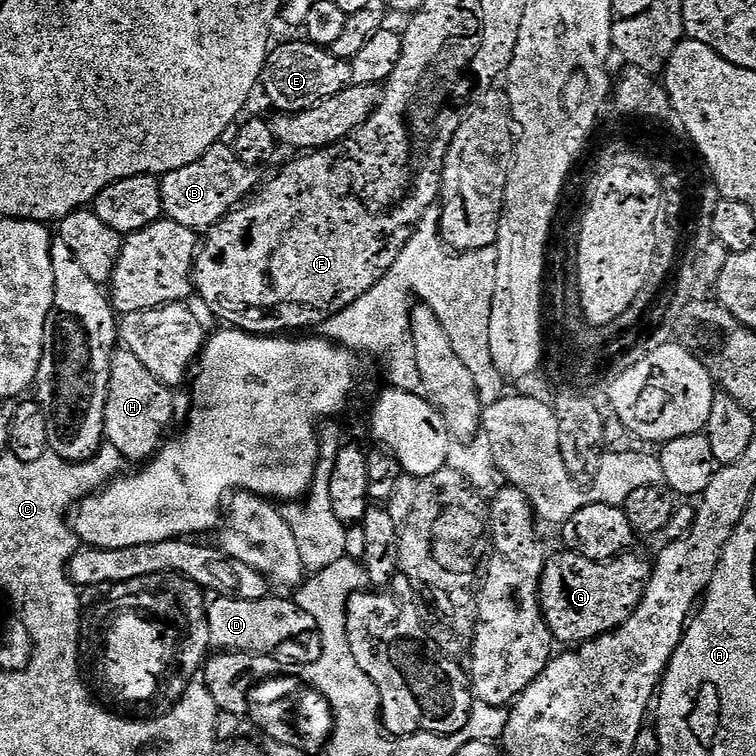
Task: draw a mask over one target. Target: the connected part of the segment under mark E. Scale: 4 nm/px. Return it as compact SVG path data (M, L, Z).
M303 43L273 47L268 53L268 61L264 63L262 92L264 88L277 113L304 112L353 85L352 65L347 59L340 59L317 44Z

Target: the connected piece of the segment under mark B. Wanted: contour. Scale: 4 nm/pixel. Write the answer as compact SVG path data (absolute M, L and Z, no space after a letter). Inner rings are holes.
M227 147L211 148L198 162L177 172L168 172L160 180L163 215L178 222L185 231L207 231L242 206L257 191L262 180L258 174L255 167L246 165Z

